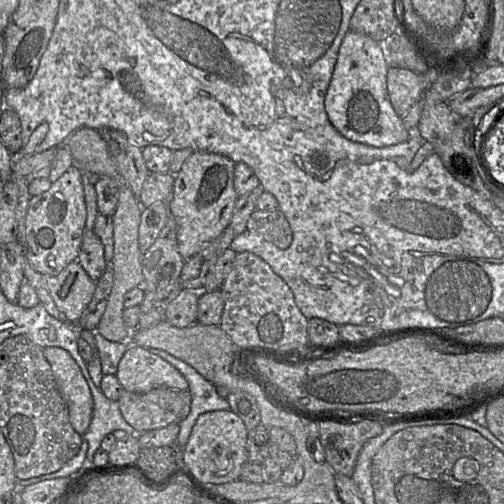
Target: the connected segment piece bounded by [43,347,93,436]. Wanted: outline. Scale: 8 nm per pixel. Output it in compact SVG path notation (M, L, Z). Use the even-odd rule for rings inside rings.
M46 347L43 354L68 407L70 422L82 436L89 428L93 413L93 397L89 385L69 352L59 347Z

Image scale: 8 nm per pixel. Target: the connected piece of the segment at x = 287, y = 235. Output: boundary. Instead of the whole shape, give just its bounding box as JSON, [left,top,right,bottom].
[246,209,293,249]

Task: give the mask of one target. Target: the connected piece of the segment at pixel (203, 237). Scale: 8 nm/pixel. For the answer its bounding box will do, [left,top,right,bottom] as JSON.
[167,151,238,261]

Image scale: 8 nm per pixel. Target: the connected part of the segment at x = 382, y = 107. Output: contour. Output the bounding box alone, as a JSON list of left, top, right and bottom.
[324,30,409,148]

